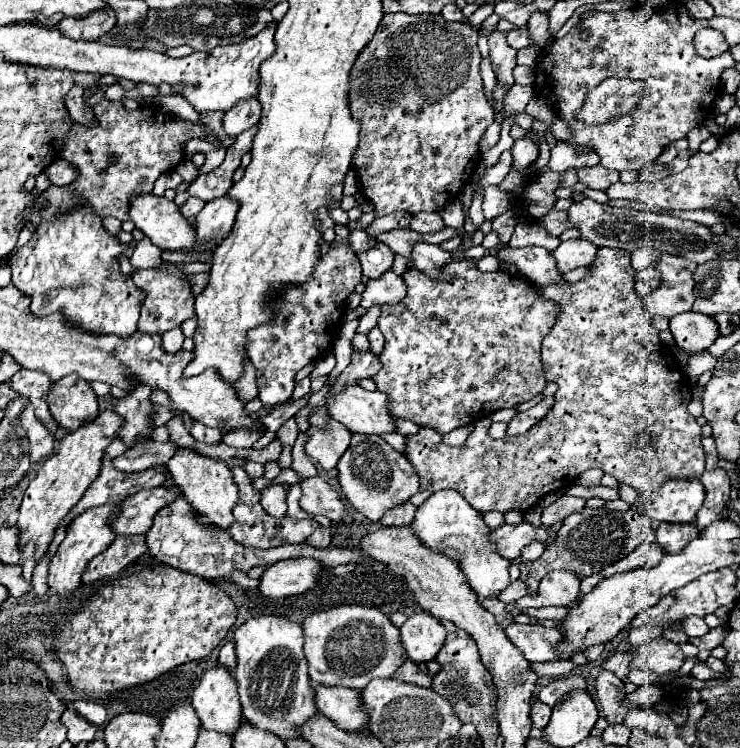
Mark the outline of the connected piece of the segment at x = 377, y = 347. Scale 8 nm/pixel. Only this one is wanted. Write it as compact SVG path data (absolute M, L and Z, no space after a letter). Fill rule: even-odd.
M375 327L367 334L367 337L370 343L371 352L379 355L383 351L385 345L383 334Z

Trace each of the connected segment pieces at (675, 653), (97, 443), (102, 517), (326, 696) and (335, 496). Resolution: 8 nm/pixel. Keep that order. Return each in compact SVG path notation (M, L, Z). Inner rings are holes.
M663 637L651 639L647 645L635 647L633 651L637 655L631 661L631 669L639 667L639 669L645 669L645 671L653 671L657 675L677 671L683 665L683 659L685 659L679 645L669 643Z
M103 411L99 413L97 421L83 425L73 433L67 433L59 443L57 453L41 465L37 477L29 483L23 503L19 507L19 521L17 521L21 565L25 579L31 579L37 561L53 541L59 521L77 505L77 501L83 497L83 491L87 491L87 487L99 475L103 449L113 441L121 423L123 419L115 411Z
M119 503L117 505L93 507L93 509L87 509L85 513L81 513L79 517L75 517L71 521L71 525L67 527L67 535L65 535L63 543L59 545L57 553L51 559L51 567L49 567L49 587L51 587L53 593L57 593L61 597L67 597L69 593L75 593L81 587L81 575L83 575L85 567L89 565L91 557L99 555L115 539L115 533L109 527L109 519L111 519L111 515L115 515L115 509L117 507L119 507Z
M319 685L315 687L315 707L321 715L331 719L339 729L343 731L361 731L367 727L367 713L361 703L361 693L357 689L347 689L347 687L327 687Z
M319 475L309 477L303 483L305 483L305 493L301 497L303 511L311 515L325 515L331 521L343 521L343 517L349 515L339 493L331 489L329 483L323 481Z

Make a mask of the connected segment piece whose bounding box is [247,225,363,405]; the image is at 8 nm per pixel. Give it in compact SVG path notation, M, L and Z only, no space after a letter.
M335 225L335 239L329 251L319 259L313 277L303 287L289 287L283 293L283 305L279 307L275 321L271 325L255 327L247 335L249 361L261 371L257 385L263 405L287 401L295 387L295 373L331 351L335 329L339 321L343 321L343 303L347 303L347 297L363 279L359 259L347 243L349 229L345 225Z

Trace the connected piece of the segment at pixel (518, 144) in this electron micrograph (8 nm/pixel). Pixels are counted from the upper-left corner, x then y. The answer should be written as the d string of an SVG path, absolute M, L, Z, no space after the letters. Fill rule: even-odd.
M517 139L511 147L511 155L513 155L513 169L515 171L525 171L539 155L539 147L535 141L531 139Z

